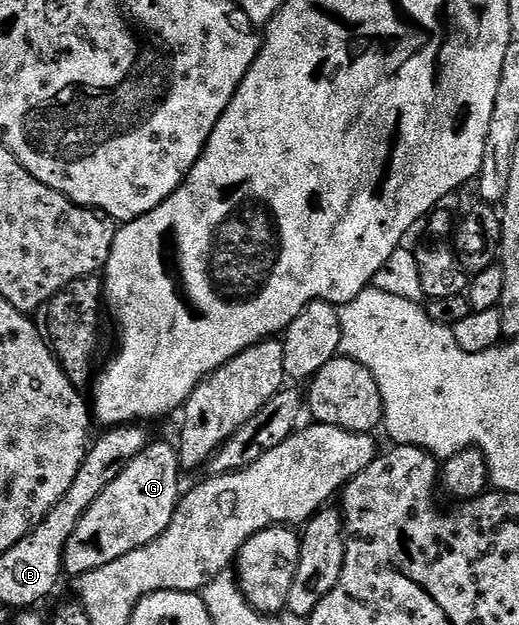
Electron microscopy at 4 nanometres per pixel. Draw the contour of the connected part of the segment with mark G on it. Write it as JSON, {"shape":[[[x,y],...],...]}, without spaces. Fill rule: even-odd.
{"shape":[[[151,442],[130,464],[92,501],[88,513],[80,517],[80,525],[76,525],[76,533],[68,537],[68,545],[64,549],[63,572],[67,576],[80,577],[100,565],[108,565],[112,561],[120,561],[124,553],[132,553],[132,549],[140,549],[164,529],[172,521],[174,511],[178,508],[180,490],[178,491],[178,475],[180,464],[178,453],[173,442]]]}

